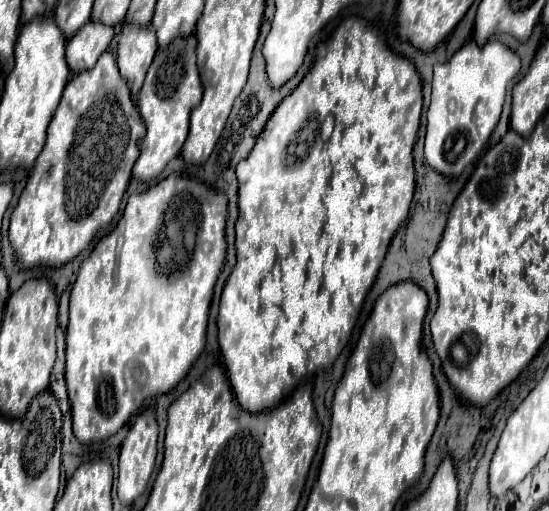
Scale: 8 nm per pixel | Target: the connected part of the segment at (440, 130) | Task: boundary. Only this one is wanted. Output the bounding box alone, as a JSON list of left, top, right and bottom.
[424,40,520,176]

